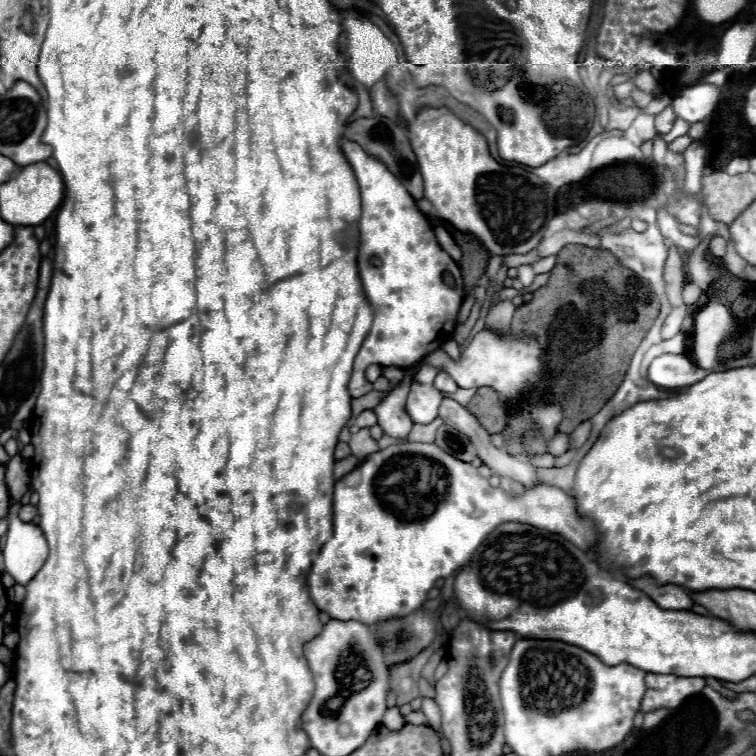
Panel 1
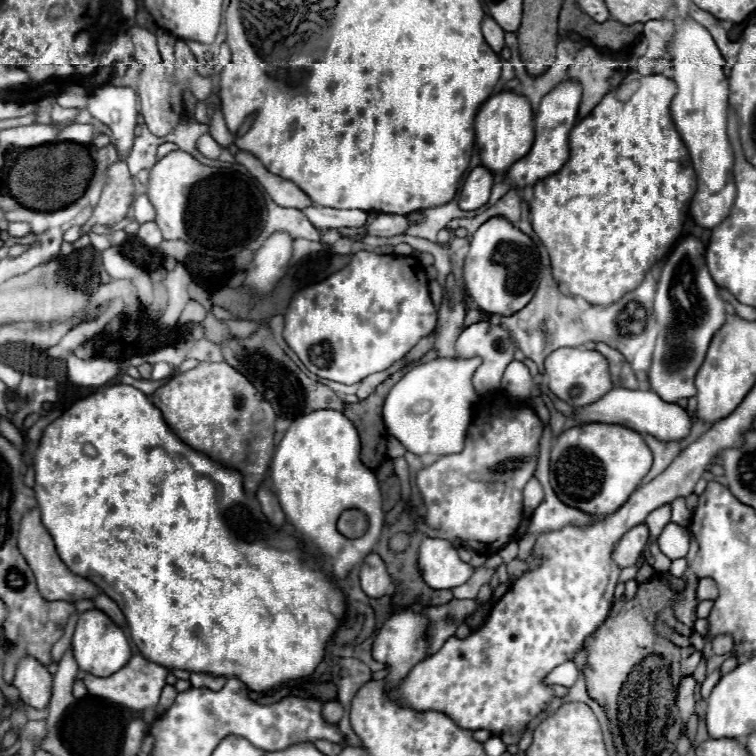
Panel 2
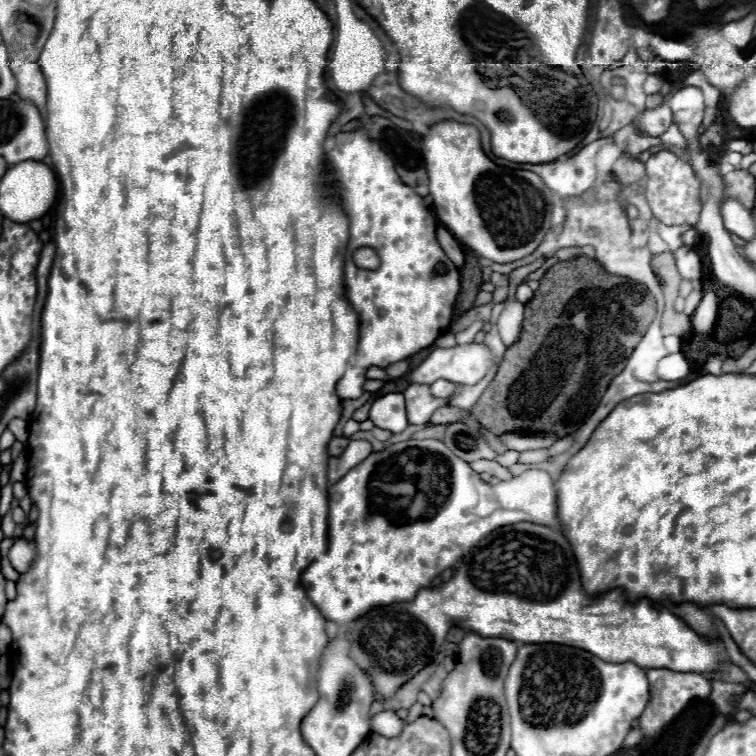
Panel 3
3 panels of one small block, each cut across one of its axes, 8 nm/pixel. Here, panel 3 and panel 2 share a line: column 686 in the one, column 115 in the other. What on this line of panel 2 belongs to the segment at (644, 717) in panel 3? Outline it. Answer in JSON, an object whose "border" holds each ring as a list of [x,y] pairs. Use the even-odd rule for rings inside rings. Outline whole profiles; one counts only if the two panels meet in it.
{"border":[[[132,656],[128,660],[128,664],[122,670],[114,672],[112,676],[98,678],[98,676],[86,674],[84,684],[86,684],[86,688],[92,696],[106,698],[112,704],[118,704],[118,706],[124,706],[124,708],[130,708],[130,710],[146,710],[146,708],[156,708],[160,692],[166,686],[166,674],[168,674],[168,670],[164,666],[148,662],[142,656]]]}

